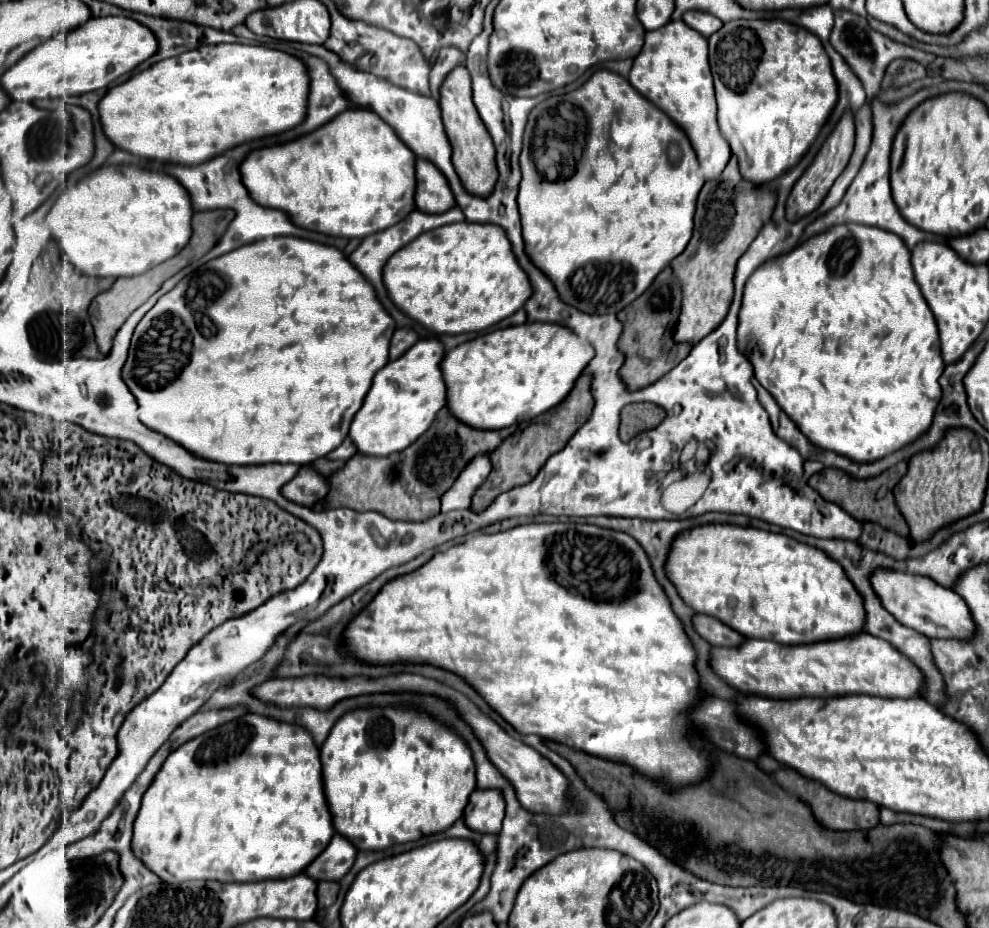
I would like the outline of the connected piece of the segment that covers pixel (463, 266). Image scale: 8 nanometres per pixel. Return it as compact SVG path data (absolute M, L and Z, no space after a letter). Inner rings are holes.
M458 222L440 226L432 232L424 232L416 240L412 240L412 244L406 244L404 248L400 248L400 252L390 256L384 266L382 280L390 300L406 316L438 334L464 334L486 330L488 326L520 310L532 294L530 280L518 266L510 242L504 236L504 230L494 224Z

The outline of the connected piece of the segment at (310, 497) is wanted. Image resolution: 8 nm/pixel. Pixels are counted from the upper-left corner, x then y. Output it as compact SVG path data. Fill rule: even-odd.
M302 466L298 476L282 486L282 496L300 506L312 506L328 494L328 482L312 468Z

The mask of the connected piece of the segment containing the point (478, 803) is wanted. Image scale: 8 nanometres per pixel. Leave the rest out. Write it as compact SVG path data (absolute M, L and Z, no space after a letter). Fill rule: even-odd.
M474 790L464 810L468 828L478 832L500 832L506 812L502 790Z

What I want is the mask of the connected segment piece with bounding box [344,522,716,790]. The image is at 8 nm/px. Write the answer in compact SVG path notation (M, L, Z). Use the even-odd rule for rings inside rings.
M524 524L498 534L478 534L464 544L452 546L446 552L438 552L430 562L420 566L418 570L402 576L400 580L388 582L384 592L372 600L372 604L348 624L348 632L344 632L346 644L344 652L354 654L356 658L370 664L392 664L392 662L430 662L434 666L452 670L464 676L482 696L484 700L504 718L508 720L520 734L538 734L546 740L554 740L566 744L570 748L588 752L592 756L600 756L604 760L620 762L634 768L642 778L652 782L668 784L670 790L696 786L708 780L714 772L714 756L712 750L696 746L694 738L706 740L704 732L692 718L692 710L698 706L702 698L706 698L706 690L700 684L700 674L696 670L696 648L690 636L684 630L682 620L672 610L672 604L656 580L652 564L644 548L626 532L590 526L590 524Z

